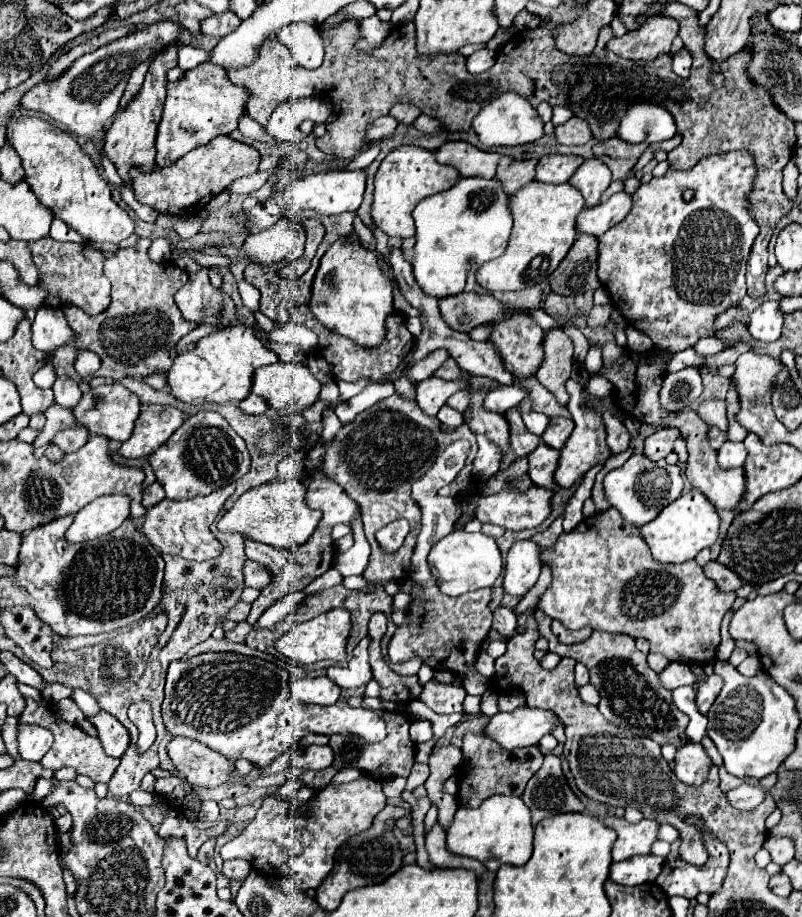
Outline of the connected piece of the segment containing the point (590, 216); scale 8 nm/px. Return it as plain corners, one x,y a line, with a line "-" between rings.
617,192
605,204
581,212
577,220
577,230
585,234
601,236
611,226
621,222
631,212
631,208
633,208
633,196
627,192

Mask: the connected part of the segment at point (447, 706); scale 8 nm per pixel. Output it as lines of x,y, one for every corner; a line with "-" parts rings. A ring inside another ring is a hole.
429,680
421,694
419,700
427,704
433,712
437,714
455,714
463,712
463,700
465,700
465,690
463,686
453,686
453,684
443,684

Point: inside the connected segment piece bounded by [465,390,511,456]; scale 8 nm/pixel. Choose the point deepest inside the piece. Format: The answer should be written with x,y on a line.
494,427

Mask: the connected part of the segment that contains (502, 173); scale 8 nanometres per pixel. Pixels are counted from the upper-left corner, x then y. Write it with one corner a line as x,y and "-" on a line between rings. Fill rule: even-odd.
501,156
495,178
501,180
503,188
507,188
509,194
513,194
519,188
523,188
525,184
535,180
535,168
537,168
537,158
515,160
511,156

